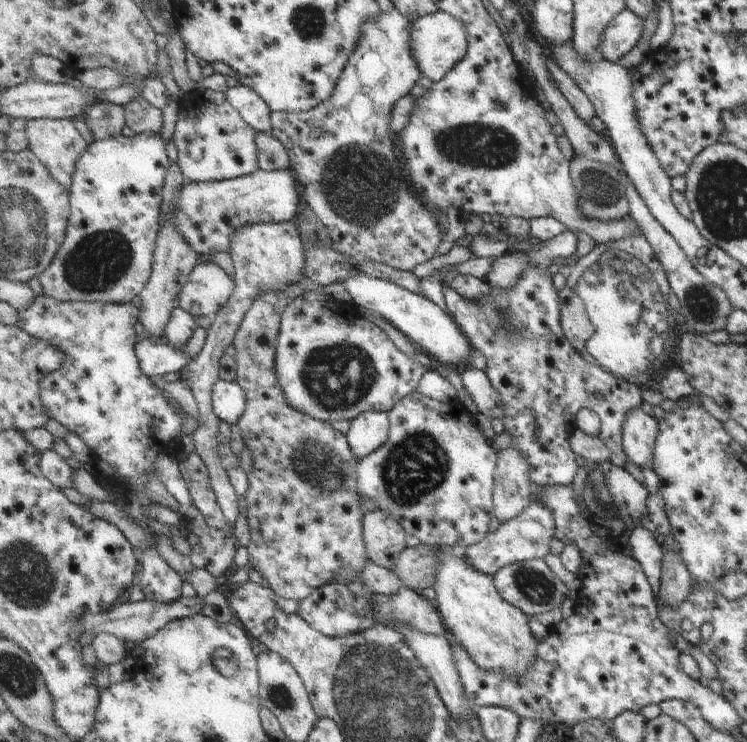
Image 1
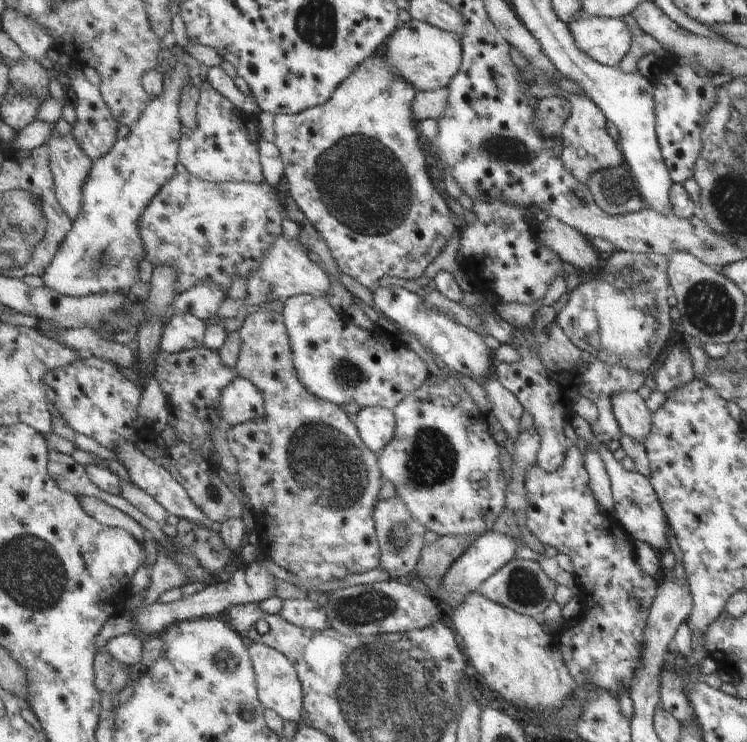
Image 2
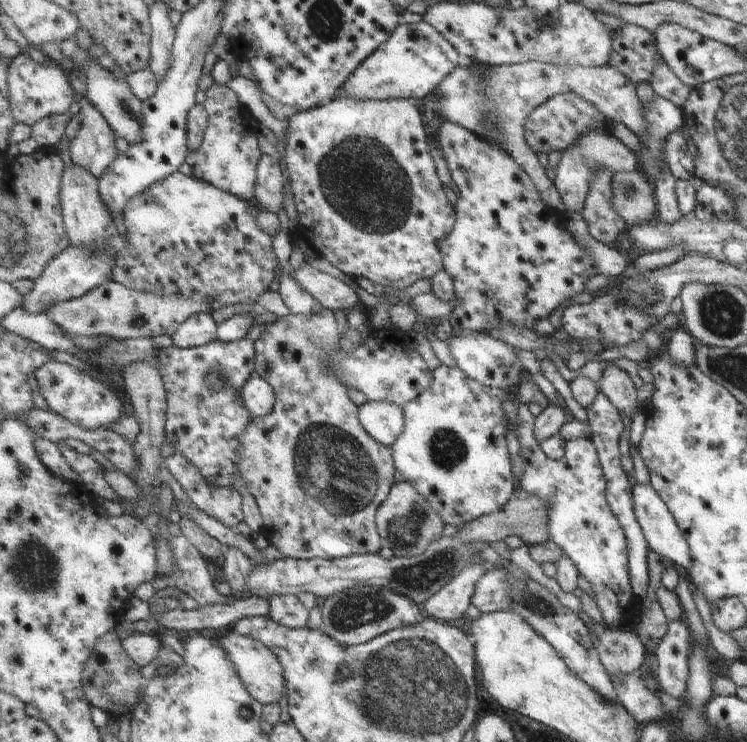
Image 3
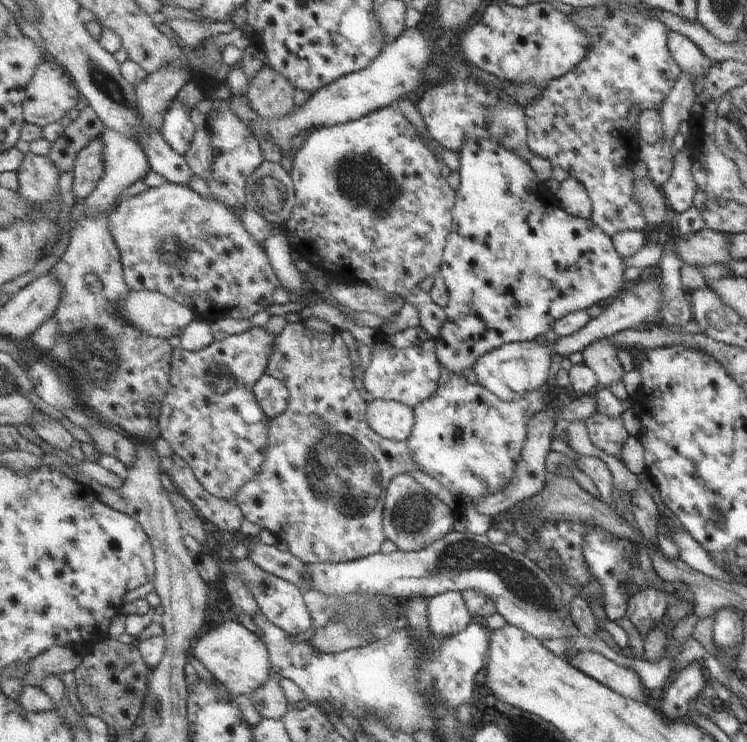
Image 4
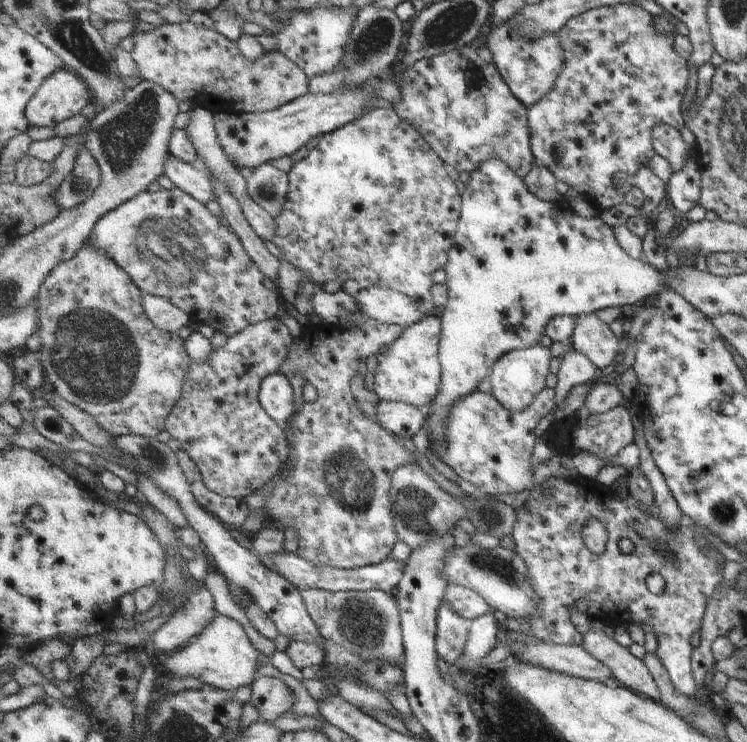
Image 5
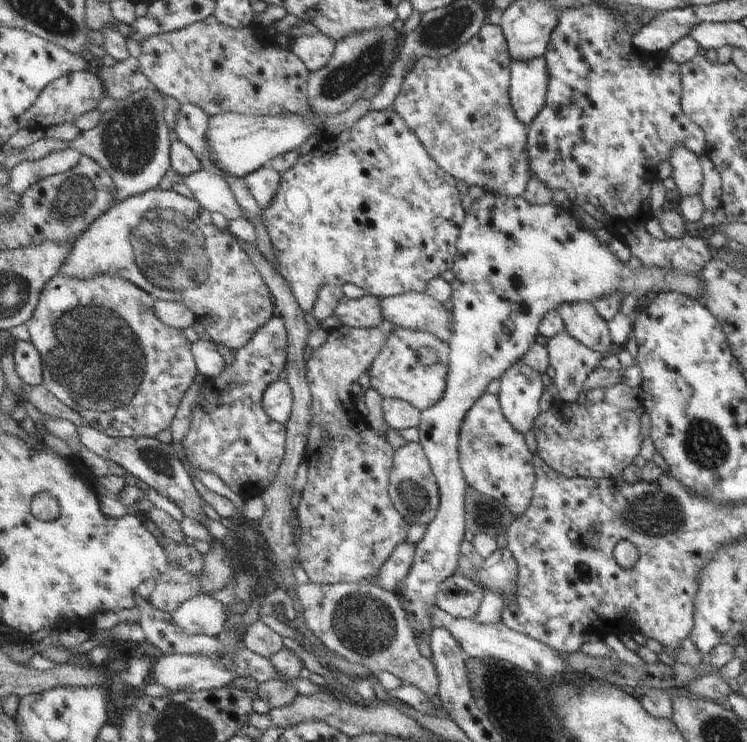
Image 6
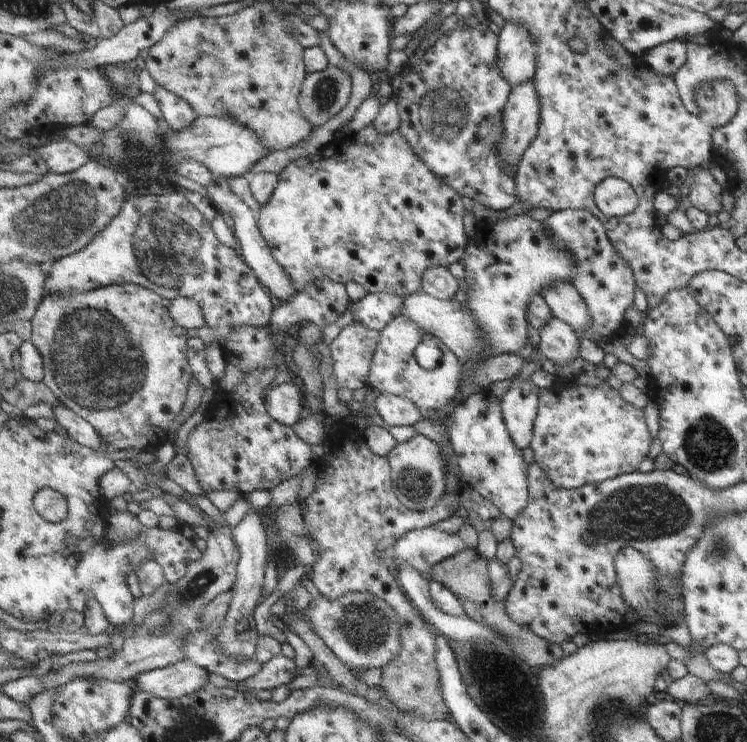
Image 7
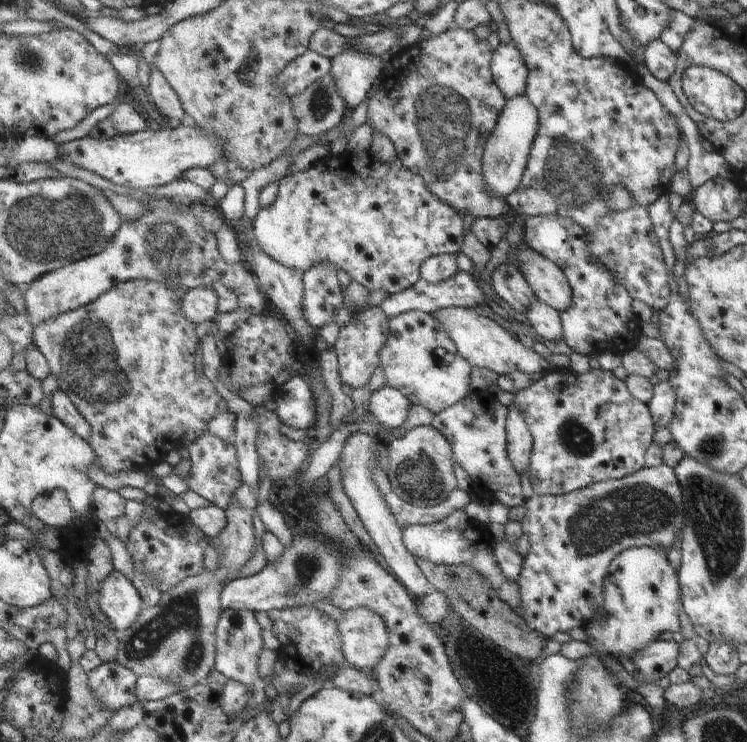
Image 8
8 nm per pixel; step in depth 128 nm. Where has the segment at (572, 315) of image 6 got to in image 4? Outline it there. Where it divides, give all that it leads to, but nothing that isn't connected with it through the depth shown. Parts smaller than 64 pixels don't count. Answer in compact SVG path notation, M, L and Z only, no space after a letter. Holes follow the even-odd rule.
M605 339L592 343L582 352L586 366L595 372L602 387L608 389L615 382L622 382L625 368L619 362L619 349L609 346Z

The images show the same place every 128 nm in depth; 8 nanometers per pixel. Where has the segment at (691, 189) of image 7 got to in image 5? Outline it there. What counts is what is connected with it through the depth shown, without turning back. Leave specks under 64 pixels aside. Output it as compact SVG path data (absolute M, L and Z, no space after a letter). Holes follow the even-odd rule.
M657 124L654 127L652 144L659 157L667 160L673 171L680 170L684 160L691 153L691 146L683 143L678 130L665 124Z

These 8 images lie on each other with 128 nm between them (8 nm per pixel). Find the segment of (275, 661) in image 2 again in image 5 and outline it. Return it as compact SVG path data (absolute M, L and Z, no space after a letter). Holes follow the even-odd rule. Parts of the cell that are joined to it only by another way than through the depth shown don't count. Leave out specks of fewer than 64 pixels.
M217 613L199 637L165 660L166 678L194 676L202 681L205 687L235 692L243 686L251 686L254 683L260 666L259 656L261 654L247 636L245 628L239 622Z

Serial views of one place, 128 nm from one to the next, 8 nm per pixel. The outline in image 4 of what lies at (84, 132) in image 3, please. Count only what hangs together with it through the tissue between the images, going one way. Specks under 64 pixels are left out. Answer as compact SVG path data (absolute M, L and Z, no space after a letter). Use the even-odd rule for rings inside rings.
M101 135L80 151L73 172L74 197L76 201L86 200L93 195L106 174L106 144Z

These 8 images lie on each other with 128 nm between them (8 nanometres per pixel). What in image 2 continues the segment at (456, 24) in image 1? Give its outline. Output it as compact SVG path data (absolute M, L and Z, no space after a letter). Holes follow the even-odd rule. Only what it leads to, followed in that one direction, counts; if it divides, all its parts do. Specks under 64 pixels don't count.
M418 19L409 20L381 47L385 60L396 75L405 77L417 90L435 91L449 87L463 61L462 38Z

